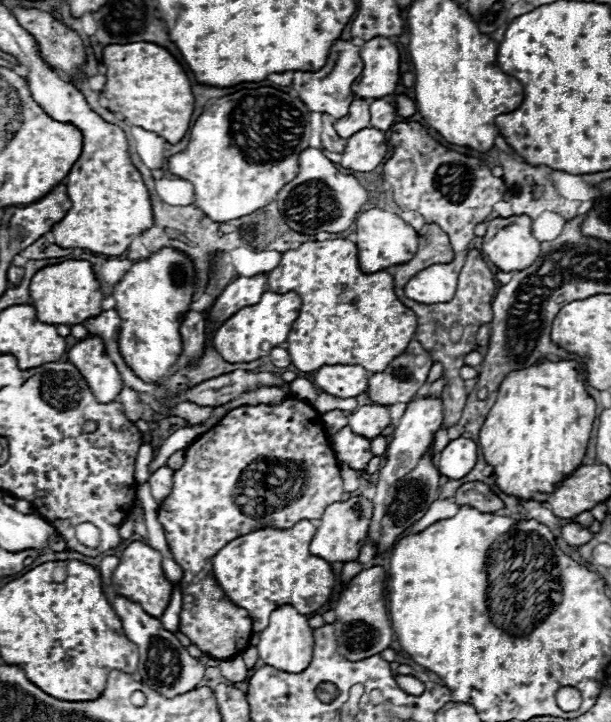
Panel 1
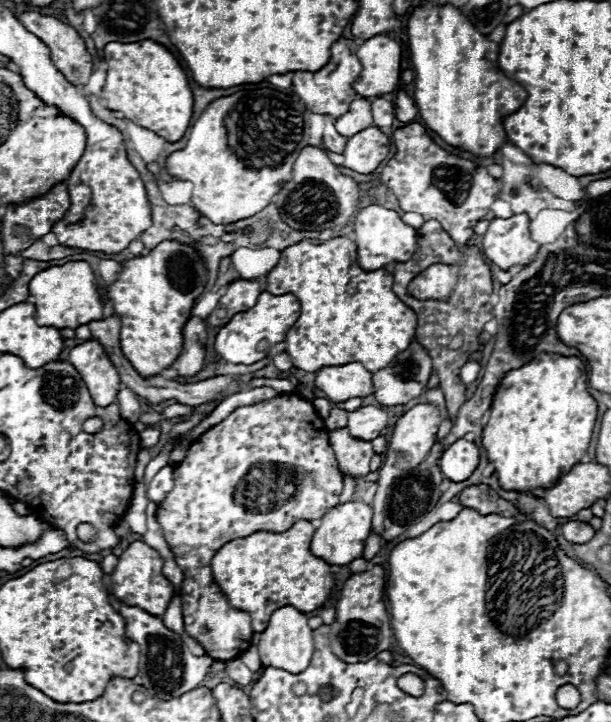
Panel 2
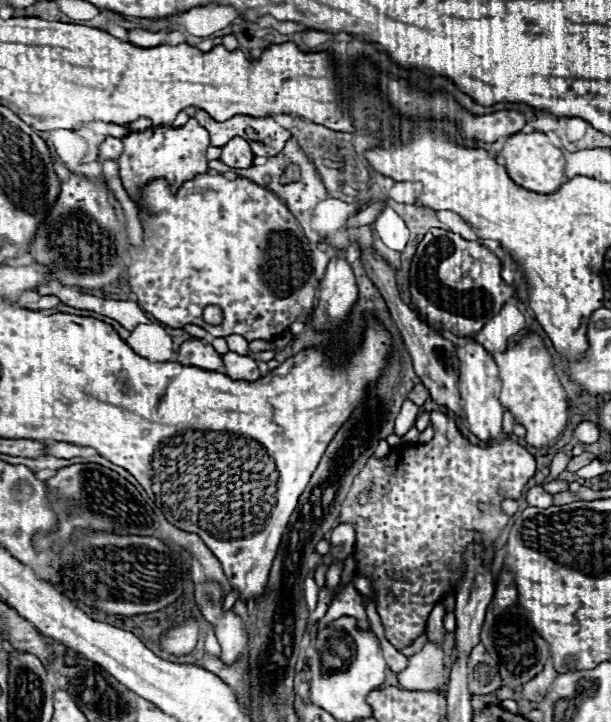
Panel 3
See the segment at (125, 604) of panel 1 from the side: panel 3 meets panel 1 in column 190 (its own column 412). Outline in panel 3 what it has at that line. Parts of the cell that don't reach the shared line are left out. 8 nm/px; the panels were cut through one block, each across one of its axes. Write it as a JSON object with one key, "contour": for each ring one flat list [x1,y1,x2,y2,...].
{"contour":[[428,642,418,654,410,656,408,668,398,674,398,680,404,690,444,690,444,686,446,686,446,682,444,682,444,652,442,652,440,644]]}

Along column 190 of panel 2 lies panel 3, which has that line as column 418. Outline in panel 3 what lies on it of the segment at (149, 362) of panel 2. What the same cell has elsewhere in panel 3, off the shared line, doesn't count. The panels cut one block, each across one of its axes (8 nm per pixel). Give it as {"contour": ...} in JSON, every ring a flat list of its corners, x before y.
{"contour":[[428,230,424,240,418,244,418,250,412,260,410,268,410,294,412,304,418,308,418,314,422,320,426,320,430,326,440,324,442,332,452,332,454,336,474,336,488,320,492,320,504,302,508,302,514,294,512,286,508,286,500,278,500,260,484,246,464,240,458,234,452,234,448,230]]}

